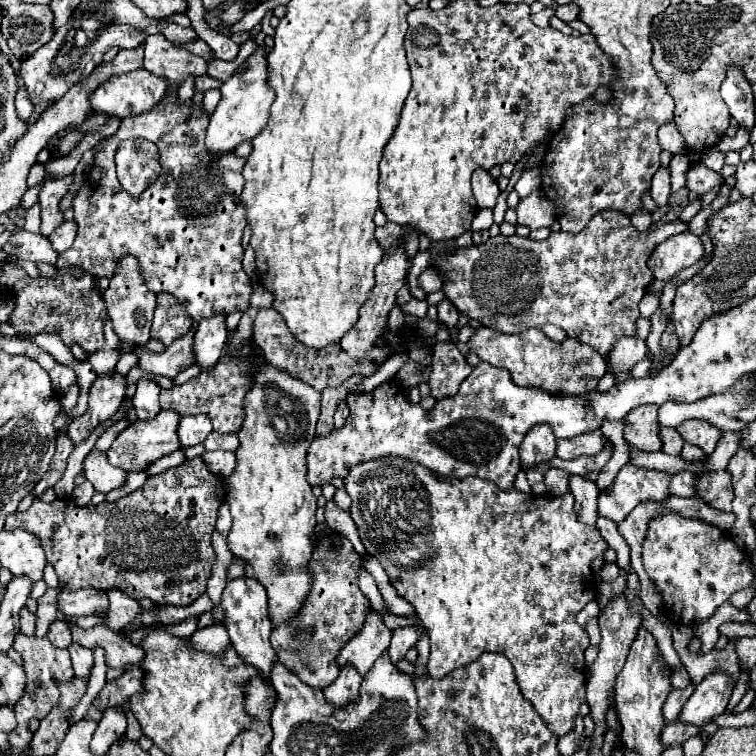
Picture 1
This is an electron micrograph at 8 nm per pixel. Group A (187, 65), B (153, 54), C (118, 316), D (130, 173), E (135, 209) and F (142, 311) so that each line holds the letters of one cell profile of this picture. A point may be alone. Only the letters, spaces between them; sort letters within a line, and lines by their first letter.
A B
C F
D
E

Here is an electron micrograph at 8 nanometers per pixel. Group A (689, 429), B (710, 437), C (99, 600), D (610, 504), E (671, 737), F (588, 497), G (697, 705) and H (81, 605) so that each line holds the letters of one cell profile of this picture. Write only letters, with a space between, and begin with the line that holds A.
A B
C H
D
E
F
G

